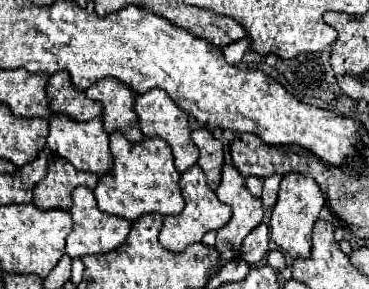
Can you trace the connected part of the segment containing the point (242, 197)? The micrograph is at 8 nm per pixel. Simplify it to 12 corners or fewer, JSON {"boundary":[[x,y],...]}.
{"boundary":[[224,164],[216,188],[232,206],[230,222],[216,232],[216,250],[226,264],[242,240],[262,222],[262,200],[248,192],[232,164]]}

